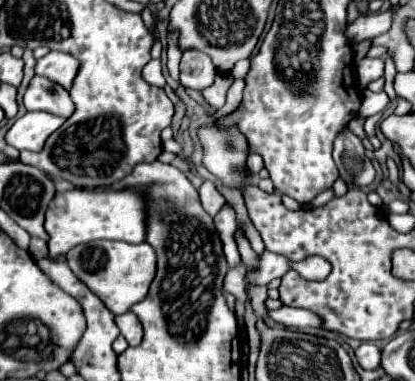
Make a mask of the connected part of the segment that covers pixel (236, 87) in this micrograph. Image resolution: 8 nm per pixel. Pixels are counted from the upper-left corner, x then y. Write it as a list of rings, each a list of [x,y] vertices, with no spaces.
[[[234,79],[227,92],[225,105],[221,109],[217,110],[212,117],[220,119],[236,110],[242,102],[244,86],[244,79]]]

